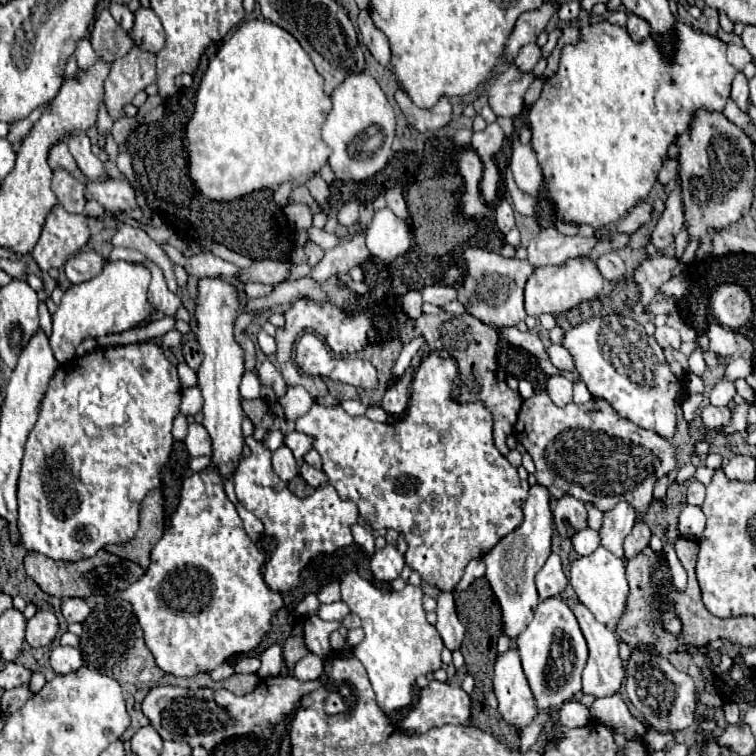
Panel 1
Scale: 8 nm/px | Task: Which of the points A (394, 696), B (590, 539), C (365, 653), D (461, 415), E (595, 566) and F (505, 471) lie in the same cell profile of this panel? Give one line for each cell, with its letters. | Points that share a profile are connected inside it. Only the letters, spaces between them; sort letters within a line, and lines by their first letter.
A C
B
D F
E

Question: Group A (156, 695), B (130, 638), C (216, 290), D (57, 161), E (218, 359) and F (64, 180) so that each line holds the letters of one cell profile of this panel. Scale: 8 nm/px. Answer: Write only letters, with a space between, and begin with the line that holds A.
A
B
C E
D
F

